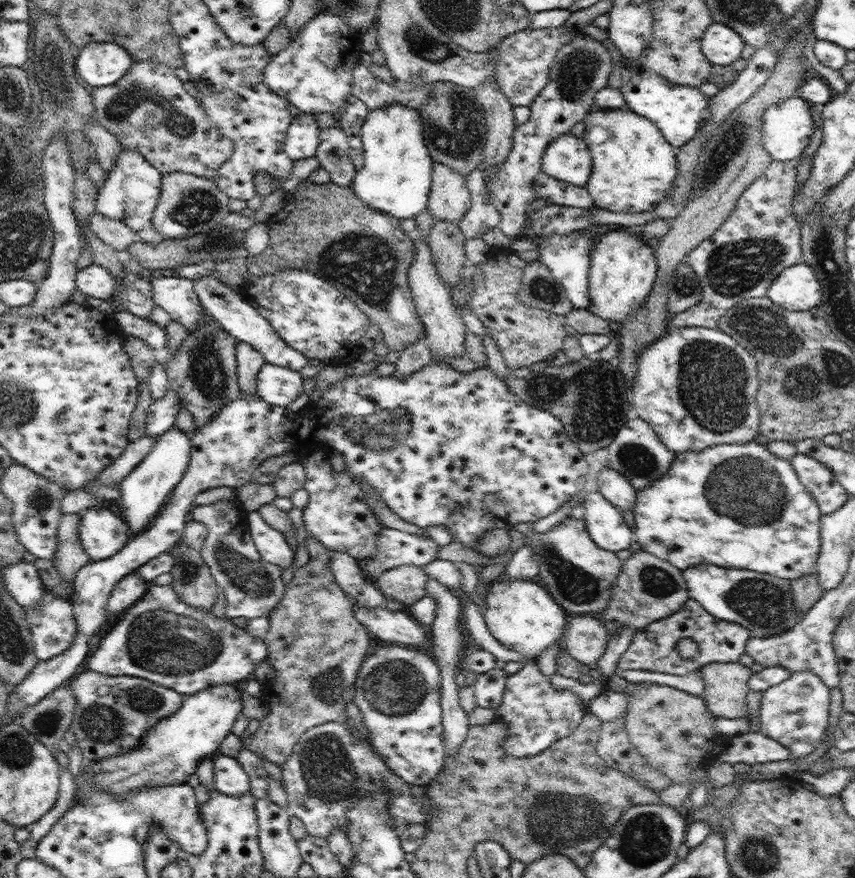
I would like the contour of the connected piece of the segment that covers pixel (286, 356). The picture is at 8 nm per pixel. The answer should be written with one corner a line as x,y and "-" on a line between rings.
203,277
194,280
194,289
198,294
200,303
202,304
203,310
216,322
220,323
220,326
229,332
234,338
237,338
239,342
248,342
254,350
258,350
266,363
287,367
295,372
307,372
307,359
301,352
294,350
291,346
282,340
276,331
271,328
270,322
260,316
260,314
252,307
243,301
242,296
238,290
234,290
227,286
223,282
219,282
211,277

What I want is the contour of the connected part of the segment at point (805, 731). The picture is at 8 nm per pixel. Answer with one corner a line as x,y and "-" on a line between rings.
812,671
802,676
788,678
778,686
762,691
760,698
760,731
788,748
790,761
806,759
821,746
829,728
829,704
831,688

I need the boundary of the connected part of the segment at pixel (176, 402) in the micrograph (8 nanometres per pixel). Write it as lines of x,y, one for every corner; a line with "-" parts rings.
168,389
165,396
154,400
146,417
146,436
157,438
175,425
178,409
184,405
175,390

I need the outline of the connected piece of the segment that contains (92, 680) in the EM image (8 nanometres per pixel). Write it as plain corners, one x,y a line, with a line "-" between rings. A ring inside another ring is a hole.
83,670
70,683
76,694
71,731
85,761
91,762
125,754
140,745
141,739
162,718
175,714
182,706
183,695
174,689
145,678
117,677

